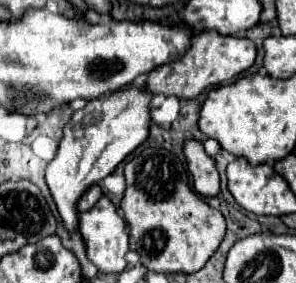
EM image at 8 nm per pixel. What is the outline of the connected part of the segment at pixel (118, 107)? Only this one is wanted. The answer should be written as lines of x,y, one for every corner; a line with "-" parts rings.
143,85
123,87
109,97
89,101
83,109
75,111
71,121
63,129
63,139
55,159
47,165
45,181
63,219
63,227
69,233
79,231
77,201
95,183
101,183
115,167
133,153
149,137
151,127
151,95
143,91

